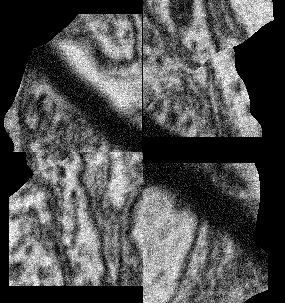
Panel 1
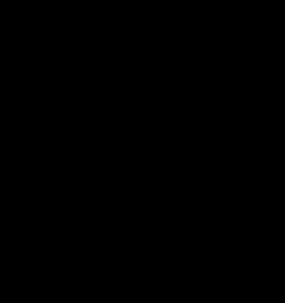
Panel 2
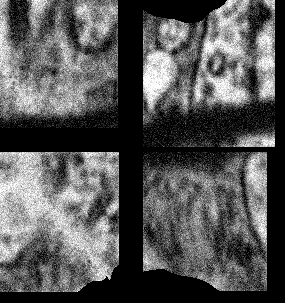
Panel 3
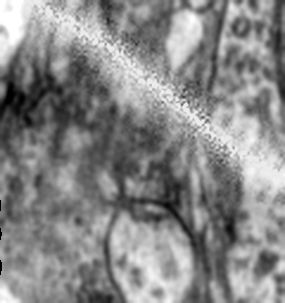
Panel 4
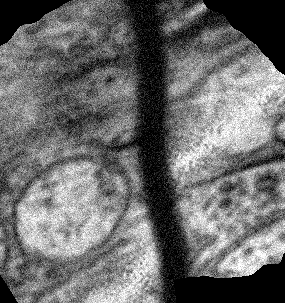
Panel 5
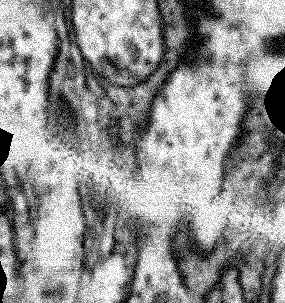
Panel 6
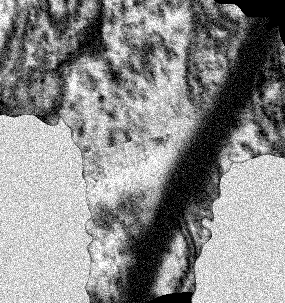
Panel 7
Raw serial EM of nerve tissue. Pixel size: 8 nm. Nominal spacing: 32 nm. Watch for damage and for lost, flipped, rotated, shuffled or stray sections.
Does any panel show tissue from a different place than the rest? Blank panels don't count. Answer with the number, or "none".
none

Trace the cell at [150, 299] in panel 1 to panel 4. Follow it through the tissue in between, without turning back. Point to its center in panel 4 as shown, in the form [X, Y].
[152, 256]

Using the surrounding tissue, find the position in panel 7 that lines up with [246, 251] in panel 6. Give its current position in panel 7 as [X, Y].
[45, 60]

